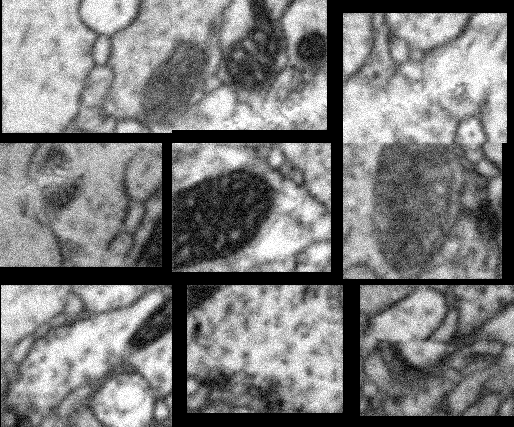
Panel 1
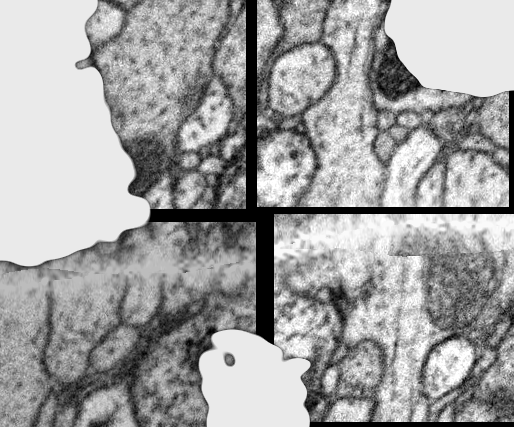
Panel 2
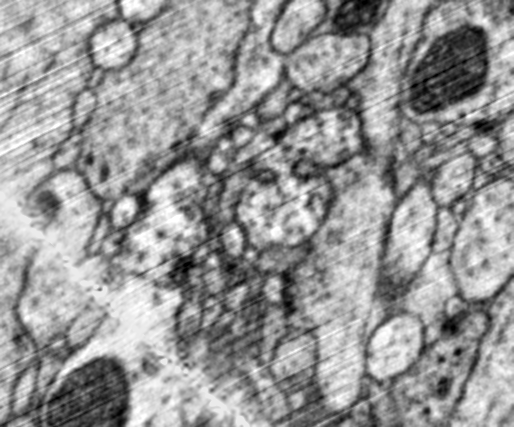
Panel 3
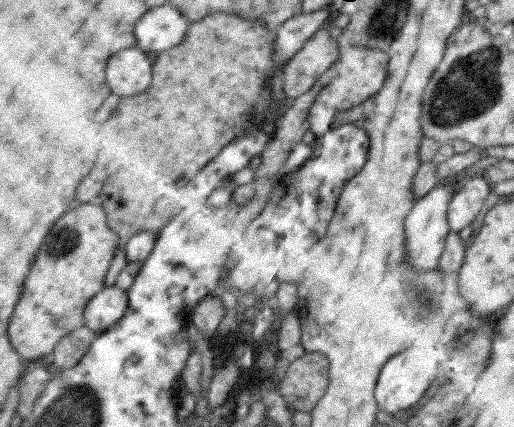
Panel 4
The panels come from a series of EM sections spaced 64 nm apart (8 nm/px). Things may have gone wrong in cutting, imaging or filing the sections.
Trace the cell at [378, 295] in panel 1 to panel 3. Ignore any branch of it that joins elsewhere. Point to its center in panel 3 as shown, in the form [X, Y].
[296, 364]

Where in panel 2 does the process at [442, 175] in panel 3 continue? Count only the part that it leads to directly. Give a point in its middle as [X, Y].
[431, 195]

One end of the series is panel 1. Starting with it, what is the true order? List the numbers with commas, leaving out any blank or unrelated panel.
1, 2, 4, 3

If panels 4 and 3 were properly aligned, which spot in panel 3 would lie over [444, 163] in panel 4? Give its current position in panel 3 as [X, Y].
[432, 142]

